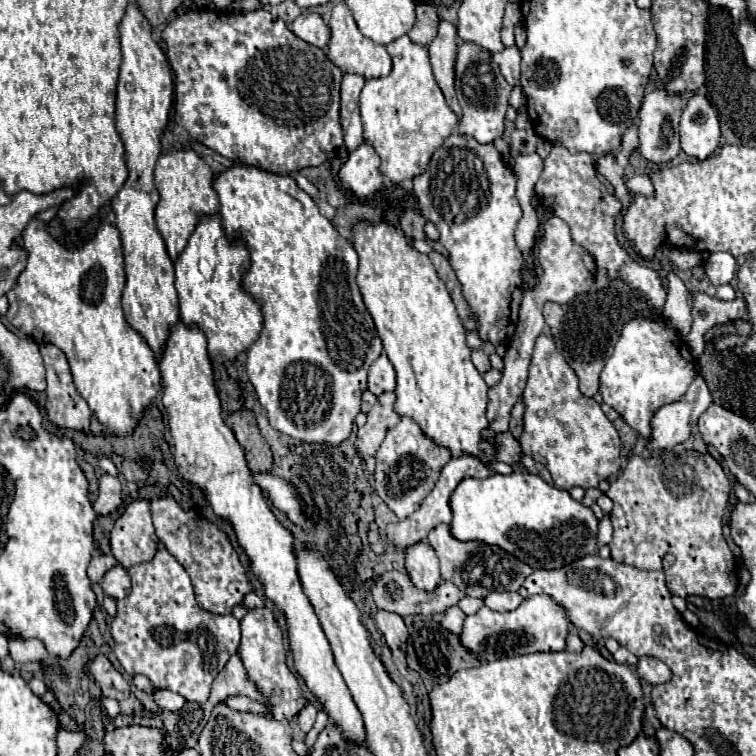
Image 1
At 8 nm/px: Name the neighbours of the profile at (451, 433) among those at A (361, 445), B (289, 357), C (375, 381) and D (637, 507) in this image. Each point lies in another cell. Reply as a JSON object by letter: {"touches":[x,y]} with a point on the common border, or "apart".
{"A":{"touches":[394,405]},"B":{"touches":[362,297]},"C":{"touches":[393,369]},"D":"apart"}

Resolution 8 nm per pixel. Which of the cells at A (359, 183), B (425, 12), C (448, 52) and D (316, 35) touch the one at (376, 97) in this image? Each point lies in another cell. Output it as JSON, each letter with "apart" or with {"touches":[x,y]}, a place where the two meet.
{"A":{"touches":[379,158]},"B":{"touches":[416,41]},"C":{"touches":[439,85]},"D":"apart"}

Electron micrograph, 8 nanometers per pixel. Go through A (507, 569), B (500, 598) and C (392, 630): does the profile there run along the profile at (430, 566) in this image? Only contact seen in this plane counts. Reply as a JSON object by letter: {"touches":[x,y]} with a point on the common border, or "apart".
{"A":{"touches":[437,557]},"B":"apart","C":"apart"}

